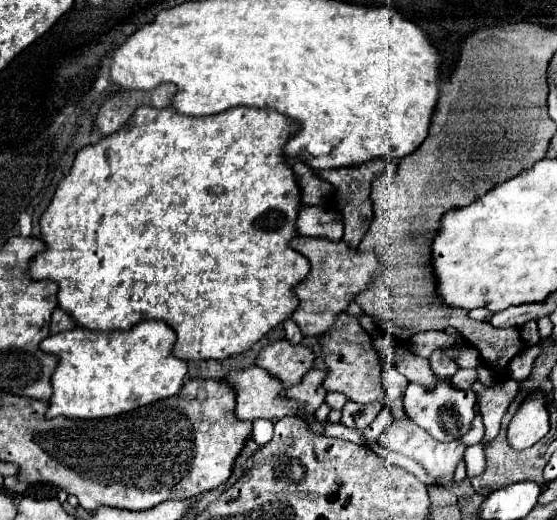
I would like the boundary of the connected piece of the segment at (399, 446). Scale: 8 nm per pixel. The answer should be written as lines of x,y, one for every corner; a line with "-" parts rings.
405,421
405,423
391,423
385,433
381,435
379,439
381,445
385,445
387,449
391,451
397,451
401,455
409,455
411,459
415,459
417,463
421,463
427,471
429,477
433,477
437,483
441,483
443,487
449,485
453,481
453,473
459,465
459,461
463,461
463,453
465,453
465,445
463,441
449,441
449,443
441,443
441,441
435,441
431,439
421,427
413,425
413,421

